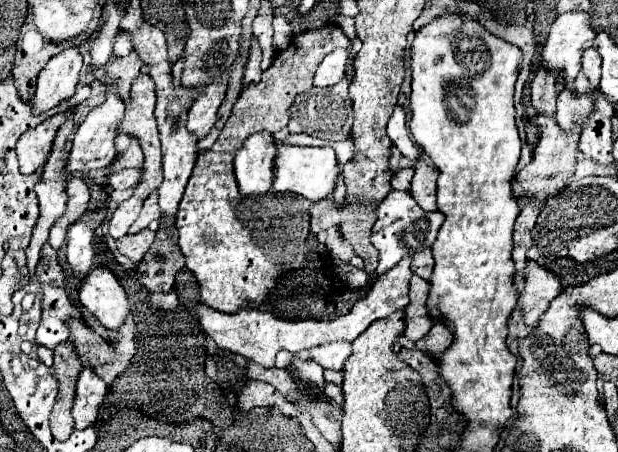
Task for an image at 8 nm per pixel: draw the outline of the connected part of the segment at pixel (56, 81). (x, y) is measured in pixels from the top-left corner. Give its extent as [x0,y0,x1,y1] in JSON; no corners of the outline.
[33,48,83,116]

